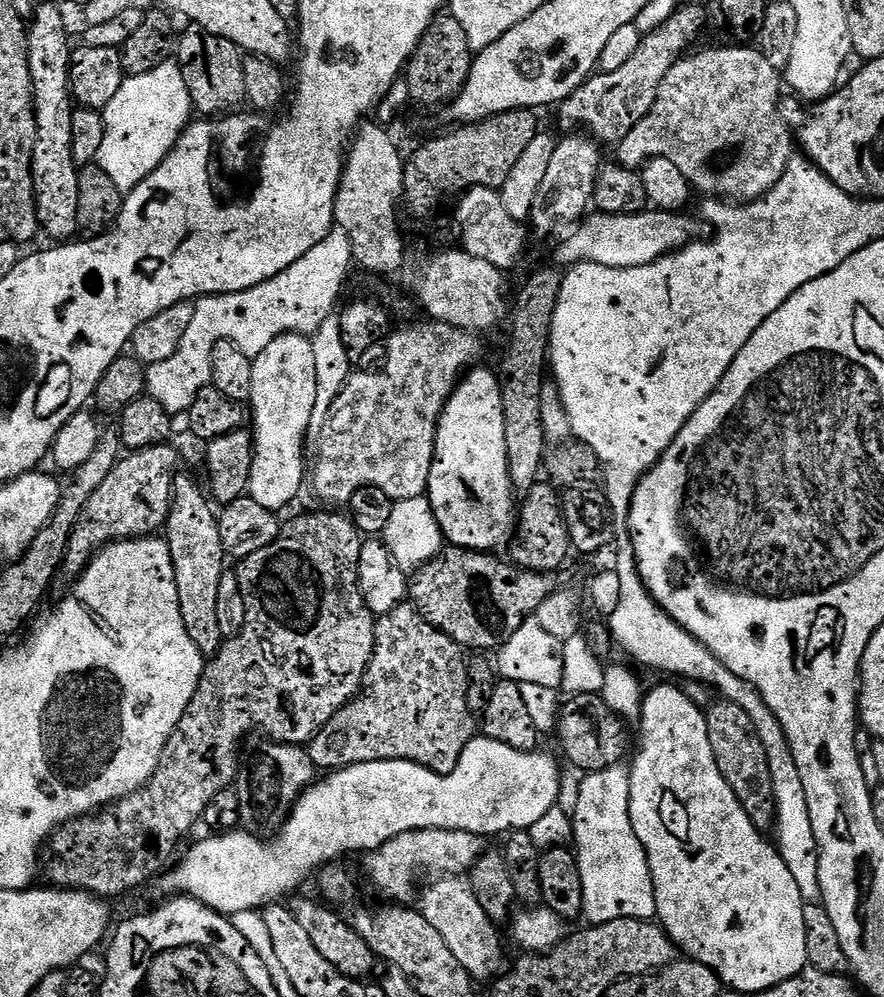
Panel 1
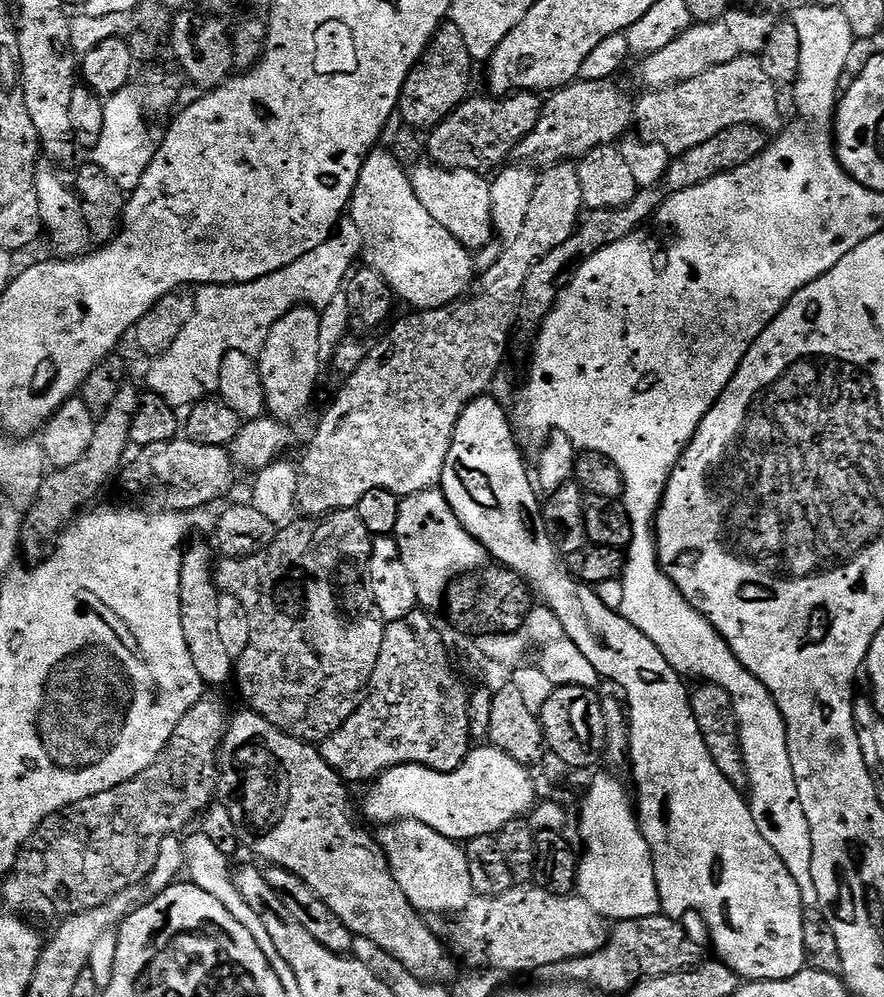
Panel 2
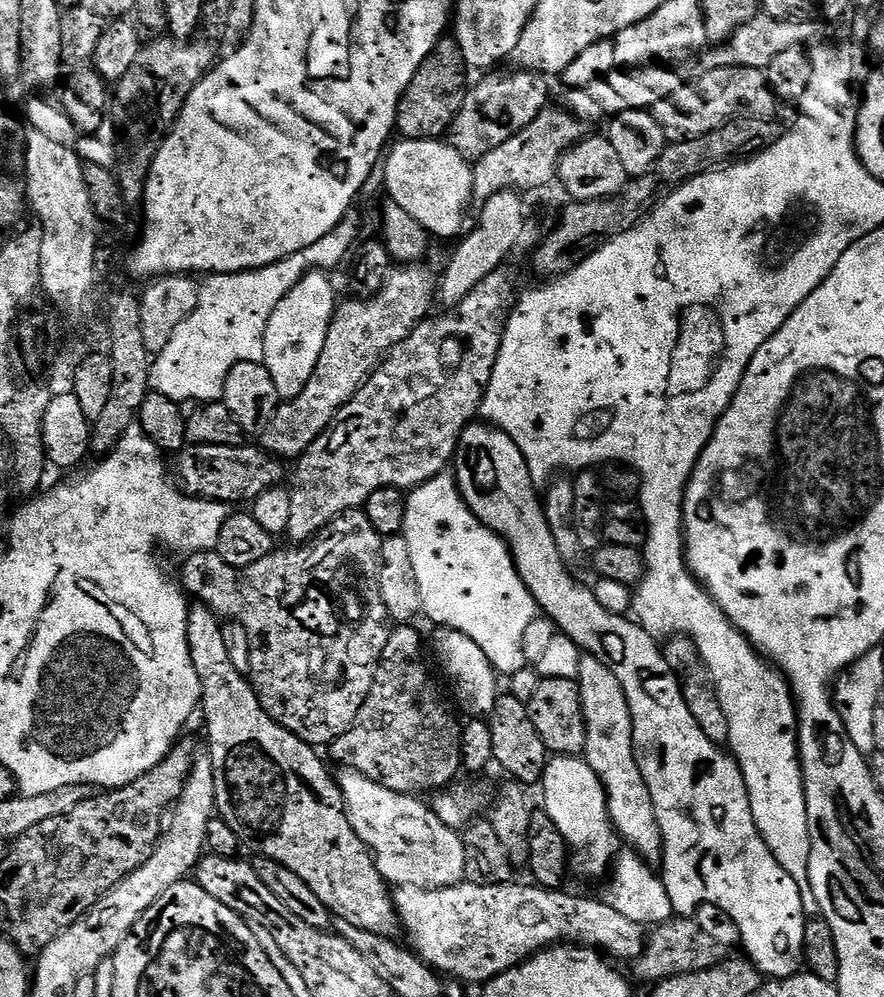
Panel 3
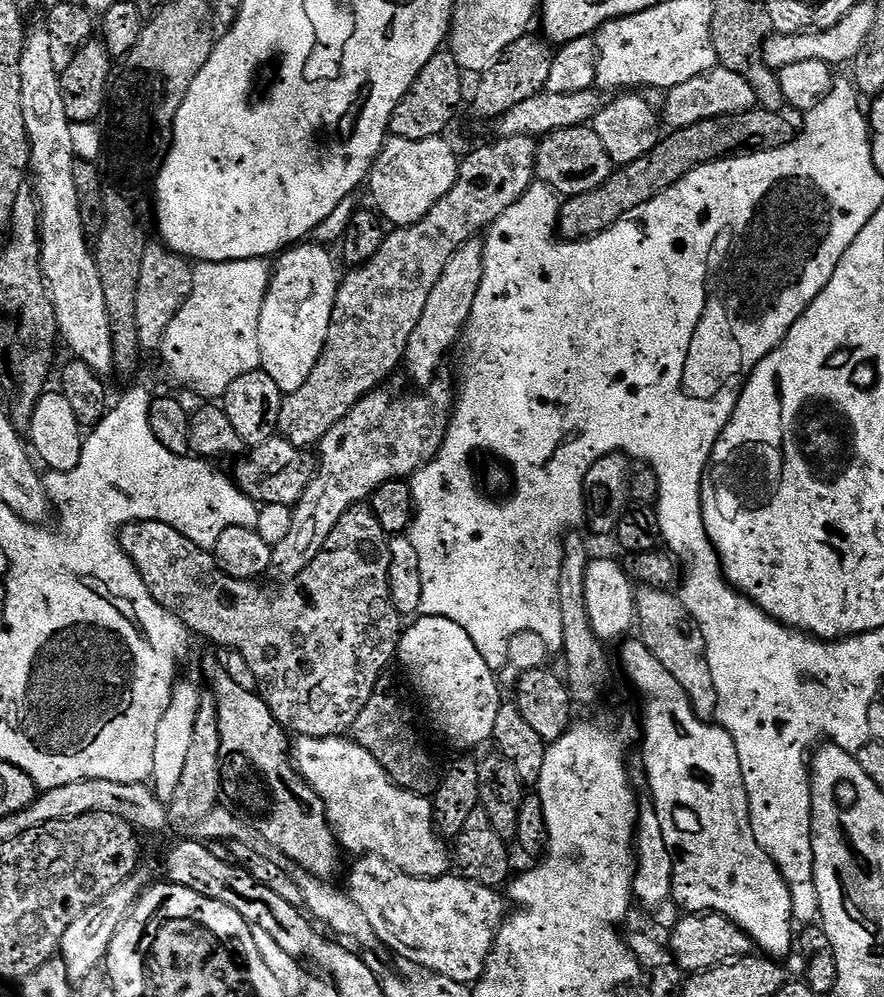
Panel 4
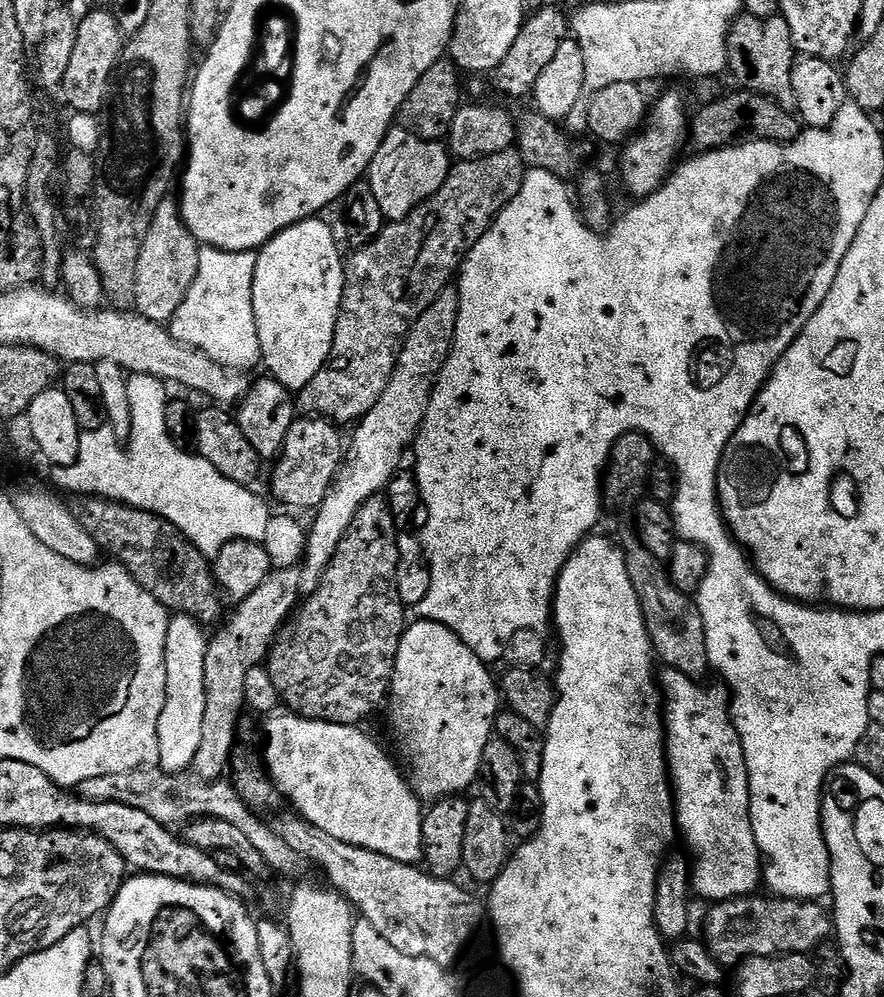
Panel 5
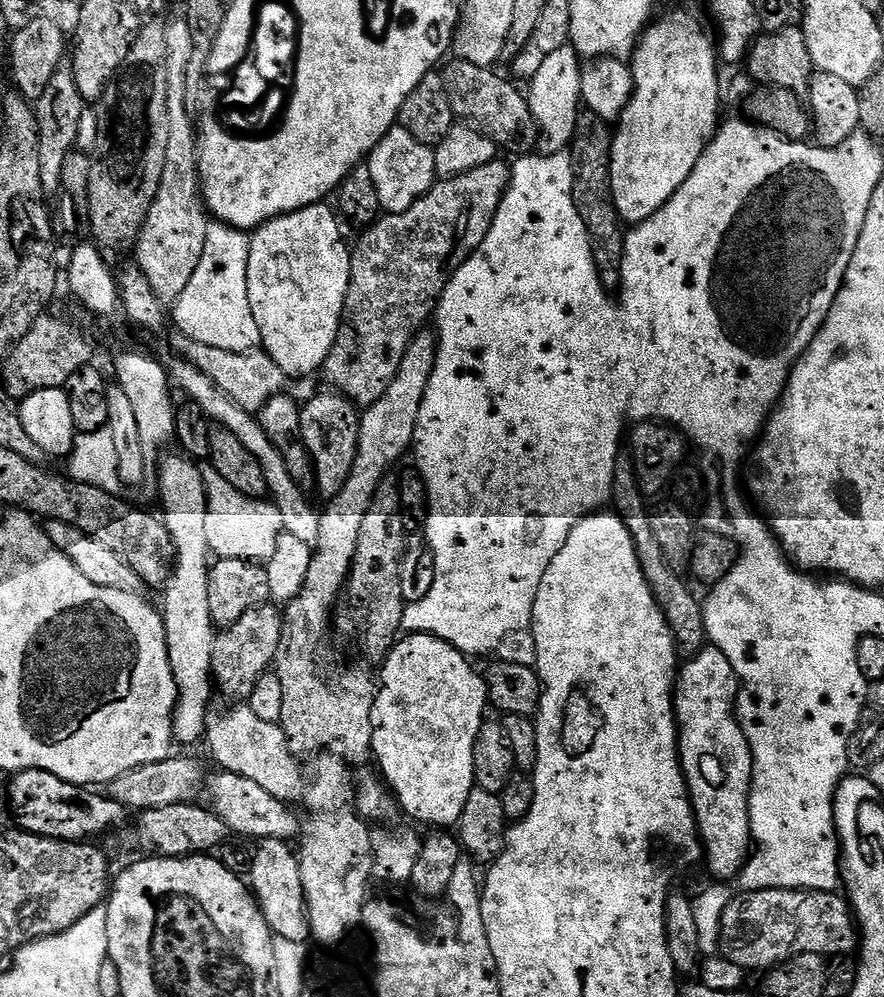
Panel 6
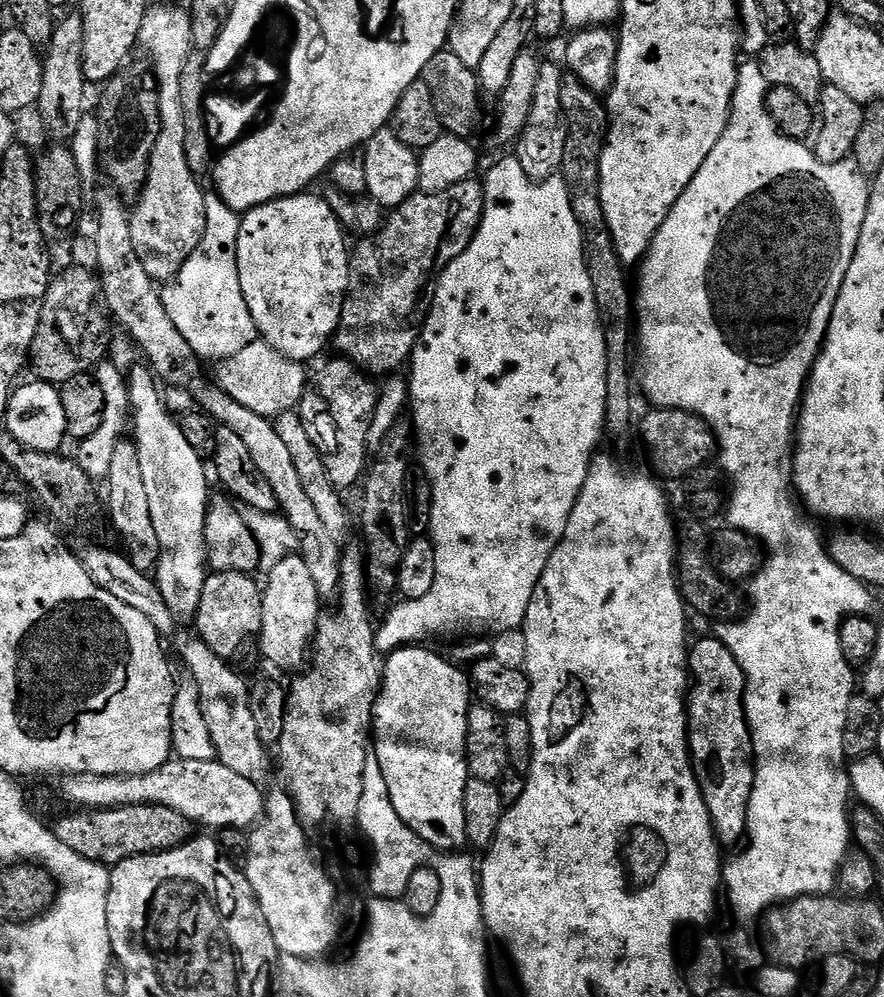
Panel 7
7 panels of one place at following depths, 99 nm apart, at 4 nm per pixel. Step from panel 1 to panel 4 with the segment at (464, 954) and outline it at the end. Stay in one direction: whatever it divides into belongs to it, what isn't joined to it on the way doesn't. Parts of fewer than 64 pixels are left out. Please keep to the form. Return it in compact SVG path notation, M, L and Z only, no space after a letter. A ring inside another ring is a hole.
M299 736L293 743L292 753L297 771L322 798L329 823L345 851L350 850L356 856L385 858L393 867L414 877L442 877L451 871L452 854L435 830L432 802L421 793L395 784L380 760L367 747L346 736Z

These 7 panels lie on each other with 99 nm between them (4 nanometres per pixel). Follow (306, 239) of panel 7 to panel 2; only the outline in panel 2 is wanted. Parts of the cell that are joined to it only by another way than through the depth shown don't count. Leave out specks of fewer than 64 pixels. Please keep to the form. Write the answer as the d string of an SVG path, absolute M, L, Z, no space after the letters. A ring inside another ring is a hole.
M307 306L293 308L270 330L258 353L260 377L266 394L267 415L277 422L292 422L308 408L322 363L319 358L320 312Z

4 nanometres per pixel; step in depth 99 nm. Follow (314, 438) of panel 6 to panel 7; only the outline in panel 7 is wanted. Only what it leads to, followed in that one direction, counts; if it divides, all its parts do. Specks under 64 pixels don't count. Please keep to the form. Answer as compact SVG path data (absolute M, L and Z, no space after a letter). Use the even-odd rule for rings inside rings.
M335 359L325 366L324 373L320 376L320 396L328 403L328 412L336 424L329 428L315 429L314 436L316 445L324 456L330 480L336 488L347 490L356 483L356 487L361 483L369 463L368 431L372 429L372 419L376 414L378 388L372 385L373 377L361 371L351 360Z

